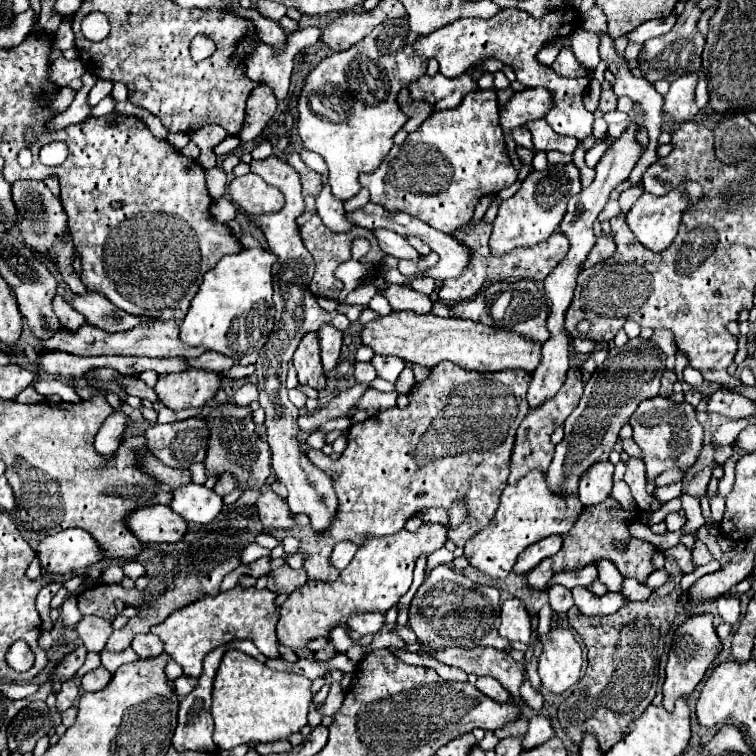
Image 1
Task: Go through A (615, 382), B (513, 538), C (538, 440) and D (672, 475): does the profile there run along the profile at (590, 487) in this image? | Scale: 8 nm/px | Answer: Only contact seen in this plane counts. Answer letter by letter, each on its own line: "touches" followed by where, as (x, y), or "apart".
A: touches (587, 470)
B: touches (579, 499)
C: apart
D: apart

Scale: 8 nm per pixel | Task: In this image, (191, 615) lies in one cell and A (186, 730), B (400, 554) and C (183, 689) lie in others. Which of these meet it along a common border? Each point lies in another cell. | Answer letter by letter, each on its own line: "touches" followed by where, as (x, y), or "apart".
A: touches (225, 644)
B: touches (276, 626)
C: touches (190, 676)

